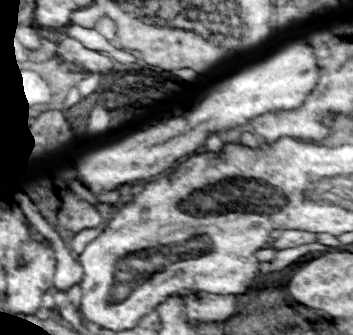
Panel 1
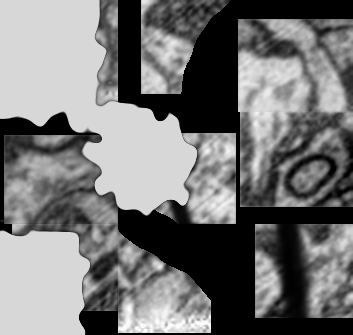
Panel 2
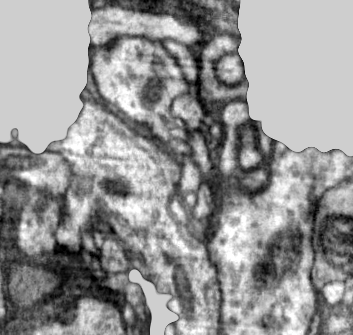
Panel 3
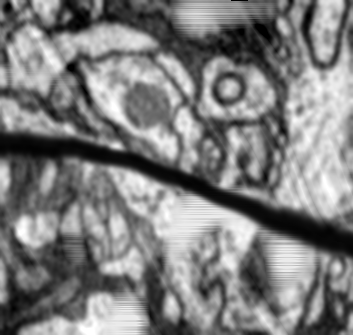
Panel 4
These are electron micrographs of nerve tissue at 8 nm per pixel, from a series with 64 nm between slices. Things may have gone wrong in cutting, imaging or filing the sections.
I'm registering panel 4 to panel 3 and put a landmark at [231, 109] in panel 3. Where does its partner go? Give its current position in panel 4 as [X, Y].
[228, 127]

